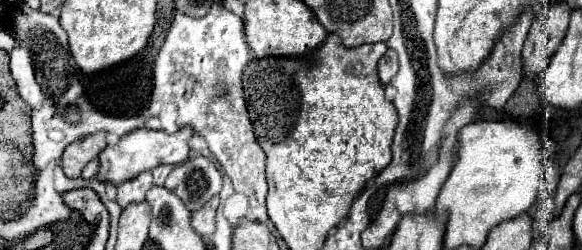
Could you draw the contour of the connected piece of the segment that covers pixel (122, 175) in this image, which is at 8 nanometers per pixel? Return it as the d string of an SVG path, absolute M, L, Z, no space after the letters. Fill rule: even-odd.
M189 126L167 134L165 130L149 130L149 128L137 128L125 136L119 138L119 142L115 146L107 146L101 154L99 154L99 162L101 162L101 170L97 174L97 178L101 178L103 182L113 182L113 184L121 184L133 176L137 176L141 170L151 170L159 164L181 164L189 158L189 140L193 138L193 130L189 130Z

